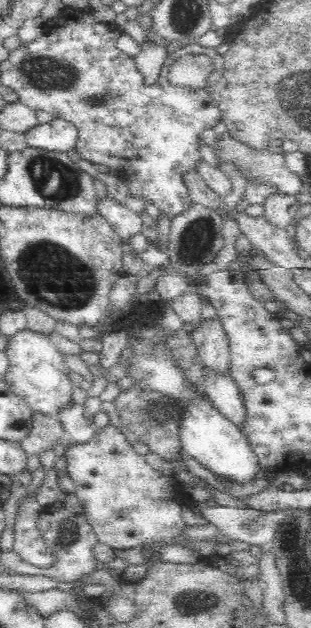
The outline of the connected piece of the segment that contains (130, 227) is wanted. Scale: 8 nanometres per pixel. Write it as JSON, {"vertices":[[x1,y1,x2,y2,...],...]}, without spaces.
{"vertices":[[115,200,98,203,99,213,111,224,117,238,123,243,129,242,135,235,141,235,145,225,135,212]]}

